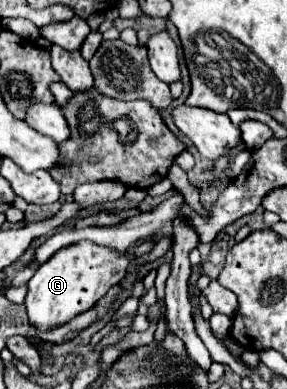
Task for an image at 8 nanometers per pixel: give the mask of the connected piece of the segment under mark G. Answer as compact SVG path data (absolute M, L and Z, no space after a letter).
M76 243L60 249L46 265L42 265L28 283L24 299L28 321L36 331L52 331L76 315L90 309L114 283L126 275L128 259L124 253L110 251L96 243Z

